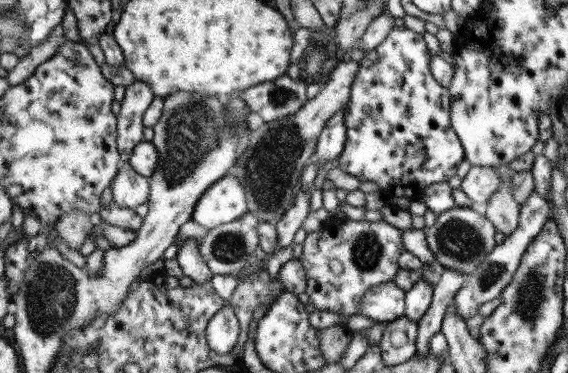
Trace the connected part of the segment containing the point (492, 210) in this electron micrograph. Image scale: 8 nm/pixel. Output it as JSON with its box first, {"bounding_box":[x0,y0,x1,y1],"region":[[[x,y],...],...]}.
{"bounding_box":[484,164,521,237],"region":[[[510,164],[495,167],[502,175],[504,184],[499,192],[487,202],[484,207],[486,217],[495,224],[495,228],[505,237],[511,236],[519,228],[521,217],[521,204],[515,200],[513,182],[513,169]]]}

